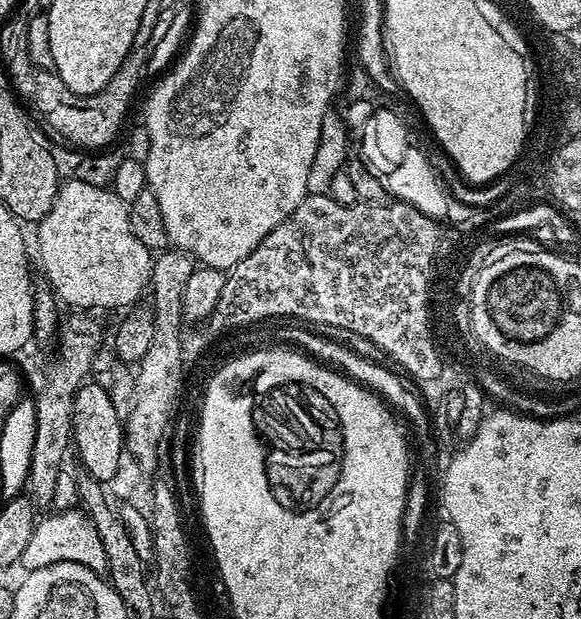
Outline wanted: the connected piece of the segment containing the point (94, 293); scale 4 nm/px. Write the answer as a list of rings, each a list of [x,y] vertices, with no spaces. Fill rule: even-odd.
[[[68,181],[61,185],[50,212],[46,212],[44,219],[35,227],[40,266],[48,277],[47,285],[65,307],[72,306],[68,308],[80,312],[116,310],[119,306],[138,301],[140,293],[149,289],[154,254],[145,248],[142,240],[138,240],[130,228],[129,203],[121,200],[110,188]]]

